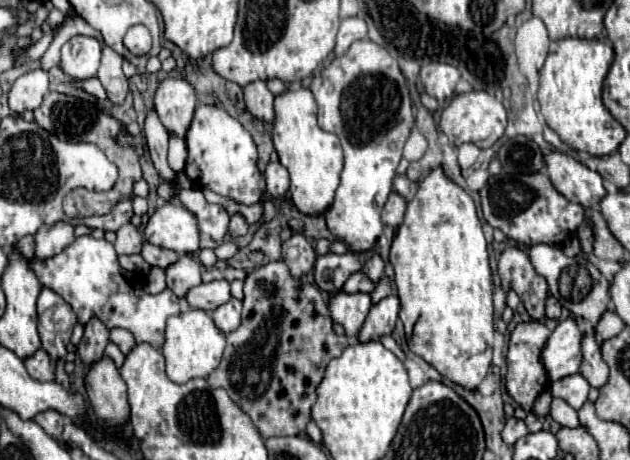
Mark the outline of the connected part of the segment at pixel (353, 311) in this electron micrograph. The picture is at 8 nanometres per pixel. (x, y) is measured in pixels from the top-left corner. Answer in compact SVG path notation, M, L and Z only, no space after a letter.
M337 291L329 299L331 319L345 327L347 337L355 337L361 329L367 313L371 309L371 297L365 293L345 293Z

